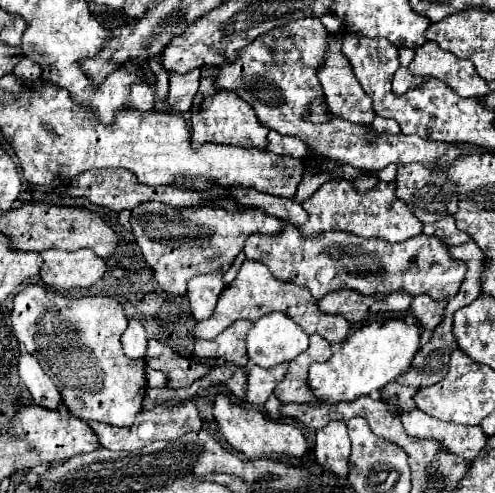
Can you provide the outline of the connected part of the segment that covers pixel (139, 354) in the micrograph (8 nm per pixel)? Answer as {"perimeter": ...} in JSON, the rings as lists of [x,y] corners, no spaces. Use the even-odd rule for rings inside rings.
{"perimeter":[[[129,317],[129,325],[127,325],[125,333],[121,335],[121,343],[123,343],[123,351],[125,351],[125,355],[129,355],[129,359],[143,359],[145,349],[147,349],[145,327],[137,319]]]}

